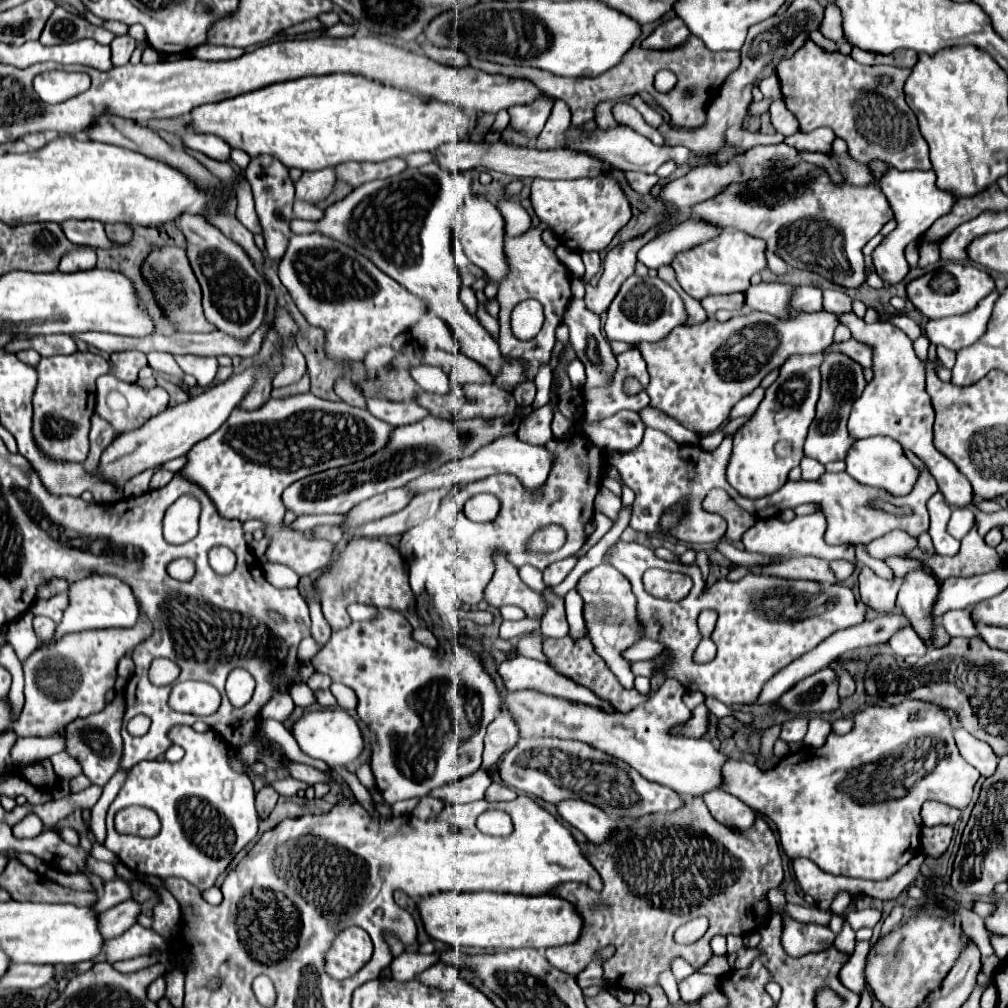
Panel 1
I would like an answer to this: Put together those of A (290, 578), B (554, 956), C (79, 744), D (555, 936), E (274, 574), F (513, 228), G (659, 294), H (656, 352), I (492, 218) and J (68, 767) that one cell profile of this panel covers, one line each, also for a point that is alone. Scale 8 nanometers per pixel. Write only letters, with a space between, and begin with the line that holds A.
A E
B
C
D
F
G
H
I
J

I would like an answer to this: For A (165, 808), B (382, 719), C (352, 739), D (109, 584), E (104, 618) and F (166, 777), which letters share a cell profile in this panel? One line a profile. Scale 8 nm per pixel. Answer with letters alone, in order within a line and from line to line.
A F
B
C
D E

